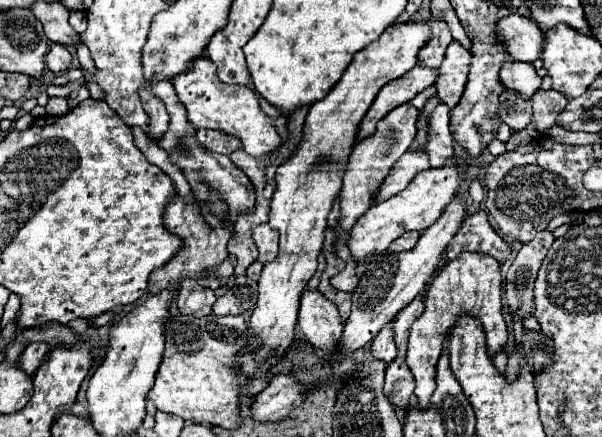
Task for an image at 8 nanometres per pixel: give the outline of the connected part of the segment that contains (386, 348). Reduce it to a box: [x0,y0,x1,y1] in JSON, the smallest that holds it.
[371,324,397,366]

